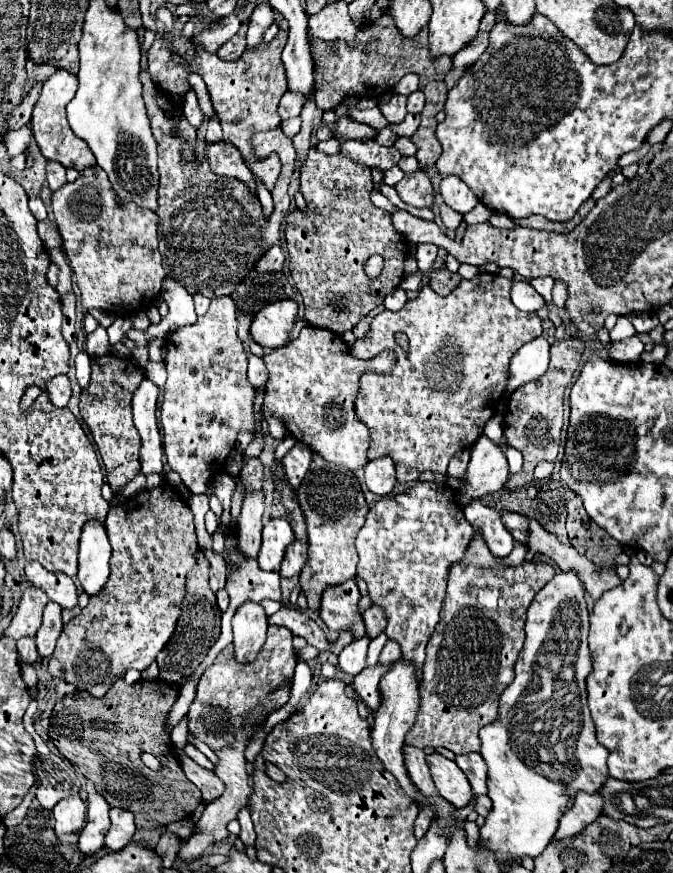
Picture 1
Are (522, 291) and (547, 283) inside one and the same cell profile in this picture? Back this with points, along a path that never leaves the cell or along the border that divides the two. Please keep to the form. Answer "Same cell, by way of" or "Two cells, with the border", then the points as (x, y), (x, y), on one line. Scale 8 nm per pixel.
Two cells, with the border (530, 281), (531, 286), (533, 286), (533, 288), (535, 288), (535, 290), (545, 299), (545, 304)

